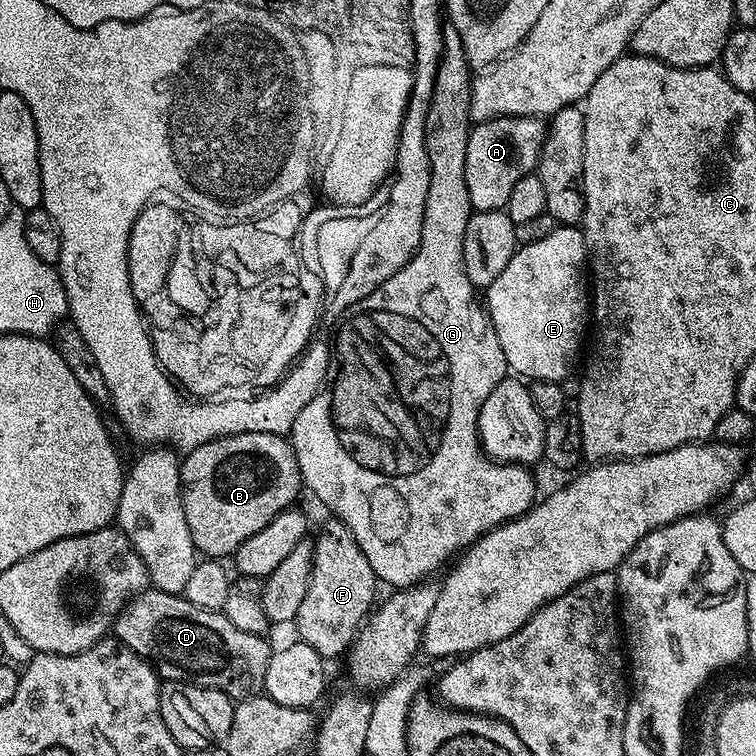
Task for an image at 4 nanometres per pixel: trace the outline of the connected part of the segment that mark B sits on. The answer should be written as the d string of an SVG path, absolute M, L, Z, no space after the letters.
M261 432L219 436L187 453L180 465L180 486L190 538L194 538L197 553L208 558L231 557L246 538L254 538L262 526L270 526L278 514L289 511L302 493L300 471L291 443L283 436Z

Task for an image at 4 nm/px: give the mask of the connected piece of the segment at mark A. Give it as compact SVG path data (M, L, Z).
M499 116L479 121L469 131L466 142L466 190L470 190L470 202L475 211L495 212L507 205L510 190L514 190L518 178L535 173L545 135L545 121L538 116Z

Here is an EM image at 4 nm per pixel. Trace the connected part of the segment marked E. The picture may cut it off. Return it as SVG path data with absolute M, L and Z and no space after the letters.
M557 226L547 238L519 245L506 270L486 290L494 334L498 334L502 354L506 354L509 369L517 377L532 382L567 381L580 356L584 331L590 328L587 259L583 231L576 226Z

